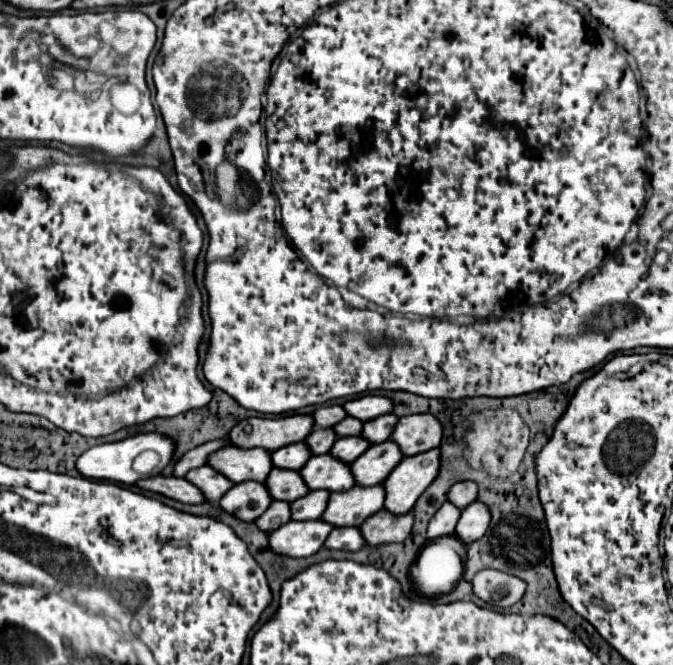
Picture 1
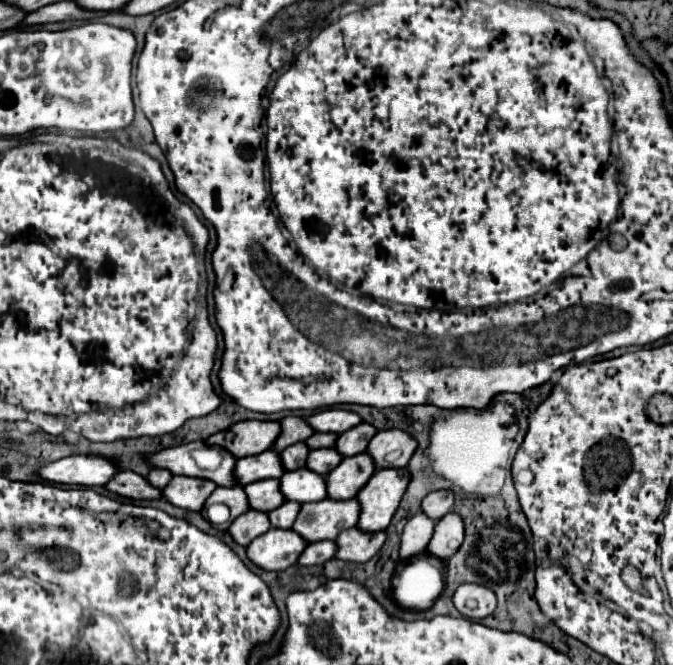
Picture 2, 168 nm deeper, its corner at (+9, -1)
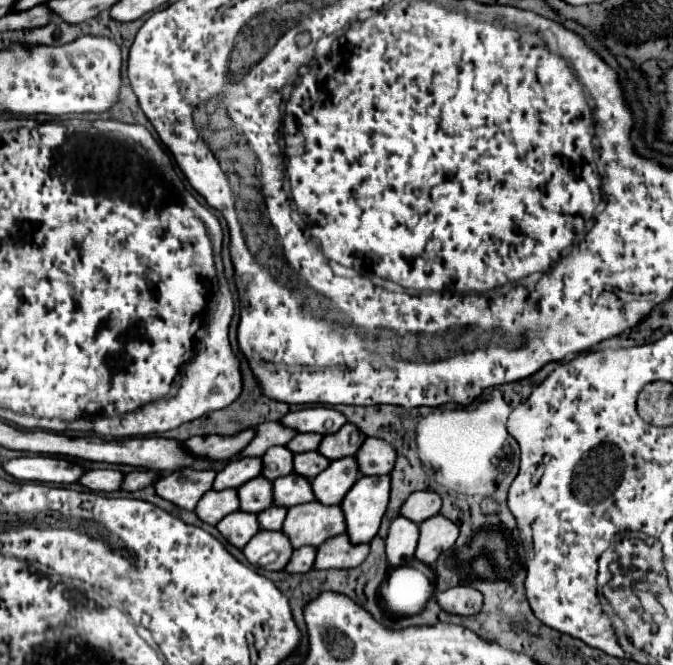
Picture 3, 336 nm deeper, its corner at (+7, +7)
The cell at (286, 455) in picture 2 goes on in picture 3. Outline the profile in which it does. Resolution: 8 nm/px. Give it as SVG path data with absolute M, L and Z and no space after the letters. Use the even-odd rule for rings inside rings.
M275 446L269 448L263 454L263 472L261 476L265 476L267 480L275 480L281 476L287 476L293 472L293 452L287 446Z

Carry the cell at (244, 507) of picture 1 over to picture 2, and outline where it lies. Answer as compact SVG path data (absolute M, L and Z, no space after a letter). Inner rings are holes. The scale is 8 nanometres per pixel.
M231 486L231 488L215 488L215 492L207 498L205 508L201 510L201 514L205 514L205 512L207 512L207 508L209 508L211 504L217 504L217 502L221 502L221 504L229 506L229 510L231 510L231 518L229 518L229 522L221 524L221 526L219 526L219 530L227 530L227 528L229 528L229 524L231 524L237 516L241 516L243 512L247 512L247 510L249 510L247 494L245 494L245 492L243 492L243 488L239 488L239 486Z

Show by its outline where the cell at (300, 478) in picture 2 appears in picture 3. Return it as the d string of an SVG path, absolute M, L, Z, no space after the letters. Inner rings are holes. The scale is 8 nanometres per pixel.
M287 474L285 478L277 478L273 482L273 502L285 508L311 502L313 498L313 488L309 478L301 478L301 474Z

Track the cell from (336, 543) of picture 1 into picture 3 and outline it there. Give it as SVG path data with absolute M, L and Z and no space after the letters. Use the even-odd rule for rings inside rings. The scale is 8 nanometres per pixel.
M303 546L303 548L297 548L289 560L289 564L285 566L287 572L291 574L303 574L303 572L309 572L313 568L313 554L317 554L317 548L313 546Z

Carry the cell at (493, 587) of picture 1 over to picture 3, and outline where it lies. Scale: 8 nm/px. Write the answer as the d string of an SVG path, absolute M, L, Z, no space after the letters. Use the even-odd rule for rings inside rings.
M469 586L449 588L441 594L437 594L437 602L443 610L455 612L455 614L461 614L461 616L477 614L477 612L481 612L481 606L483 606L481 592L473 590Z

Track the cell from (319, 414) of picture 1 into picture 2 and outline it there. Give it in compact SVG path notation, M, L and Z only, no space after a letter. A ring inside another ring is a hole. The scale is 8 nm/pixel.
M287 416L279 424L281 424L281 432L279 432L275 444L271 446L275 452L281 452L281 450L285 450L291 444L305 442L313 434L313 430L307 426L307 422L303 422L297 416Z

